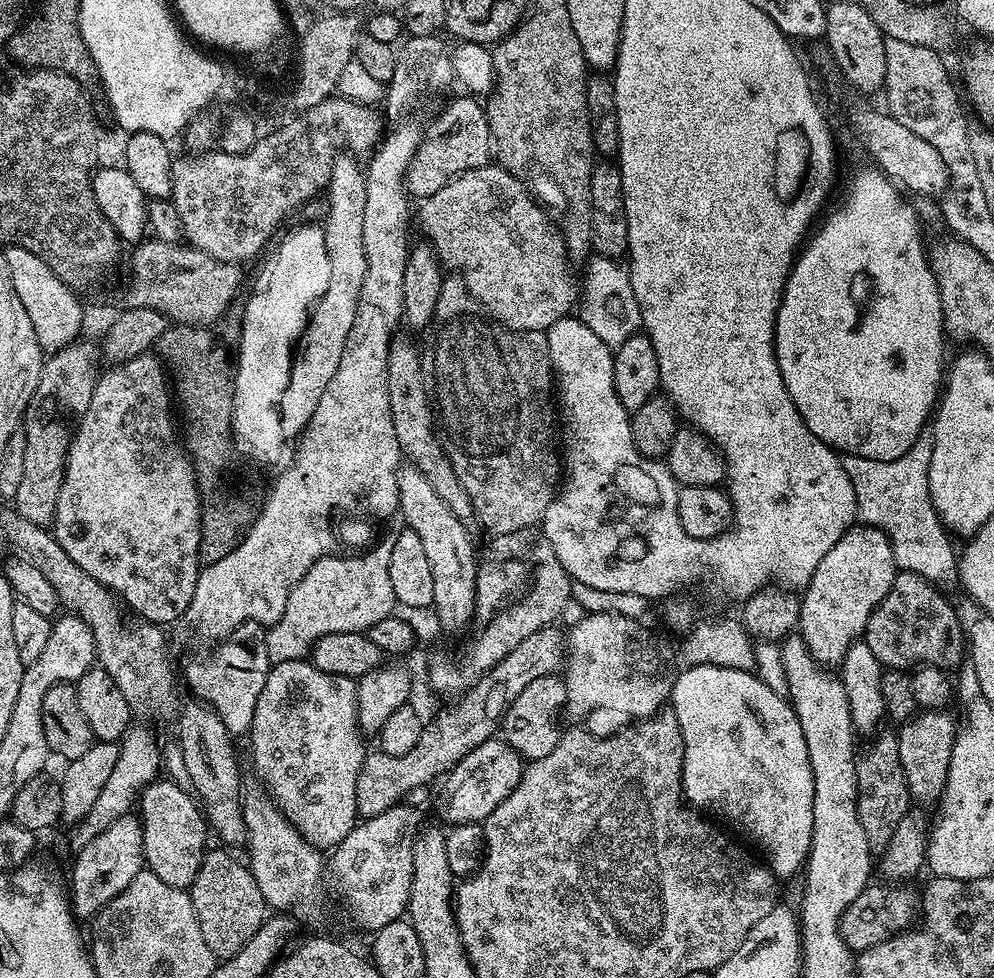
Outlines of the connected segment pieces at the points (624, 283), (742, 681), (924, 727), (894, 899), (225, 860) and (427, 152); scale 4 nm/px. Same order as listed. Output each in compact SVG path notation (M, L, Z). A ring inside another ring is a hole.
M592 254L583 268L582 299L578 304L579 320L590 326L590 330L594 330L594 334L598 334L598 338L610 346L626 342L626 338L637 335L642 328L640 307L638 298L634 298L634 286L627 267L619 259L611 260Z
M694 664L685 667L685 672L675 677L672 682L670 710L678 718L678 726L682 730L684 739L684 761L682 762L682 786L684 799L693 809L707 814L709 817L721 816L732 824L737 824L750 839L756 840L758 847L764 851L763 859L767 861L768 869L778 878L792 876L807 865L808 851L812 845L812 831L814 830L814 774L810 770L810 754L806 750L806 734L802 734L802 722L798 722L798 714L791 703L781 693L770 690L766 682L762 682L755 671L743 672L719 668L713 664Z
M920 710L899 725L896 732L898 758L906 774L908 795L917 805L935 805L944 795L946 778L950 770L950 754L954 754L957 731L957 721L956 724L952 721L948 710Z
M904 882L869 883L868 887L850 902L844 911L844 919L840 922L840 933L848 943L853 954L870 950L870 946L878 946L878 942L886 942L891 936L909 931L917 923L922 912L922 896Z
M223 847L214 848L205 851L190 895L202 938L206 938L206 946L210 946L217 958L227 958L238 954L238 950L242 950L242 946L246 946L246 942L250 942L250 938L254 938L254 934L263 926L266 905L262 890L258 890L258 882L254 882L254 874L247 863L243 859L235 860L228 853L231 851Z
M463 95L450 101L437 114L436 121L429 128L427 125L406 175L409 197L423 198L438 194L438 190L442 190L442 186L446 186L446 182L450 182L458 174L481 168L493 159L492 135L485 105L481 101L479 104L475 95Z

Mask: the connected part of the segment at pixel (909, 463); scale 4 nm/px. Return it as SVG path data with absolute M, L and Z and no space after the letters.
M926 430L914 446L902 454L902 458L882 462L844 454L840 456L840 461L846 474L850 474L850 486L854 486L859 523L874 526L886 534L894 550L897 569L918 574L937 586L955 585L958 580L958 552L952 549L953 537L940 521L930 498L931 453L932 433Z

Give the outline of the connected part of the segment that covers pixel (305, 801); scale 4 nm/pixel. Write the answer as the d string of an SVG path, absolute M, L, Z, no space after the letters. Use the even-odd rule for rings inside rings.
M308 658L272 664L268 669L266 686L262 686L262 694L258 694L258 706L254 706L251 736L252 764L260 775L259 783L280 807L281 814L315 848L337 848L342 838L346 838L358 823L356 787L358 770L362 770L366 755L366 736L360 731L358 722L356 680L342 674L326 674L315 668Z

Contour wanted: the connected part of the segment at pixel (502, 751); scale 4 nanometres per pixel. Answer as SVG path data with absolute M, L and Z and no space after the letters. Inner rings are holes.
M493 738L482 742L482 746L474 746L470 754L462 757L455 766L443 777L444 793L440 796L440 816L454 824L480 824L494 810L498 810L514 786L522 778L526 767L524 757L504 741L503 738Z

